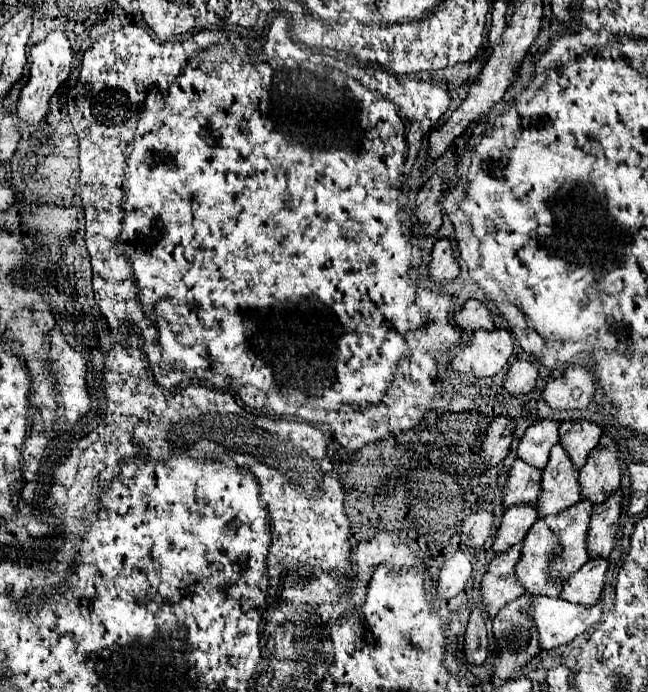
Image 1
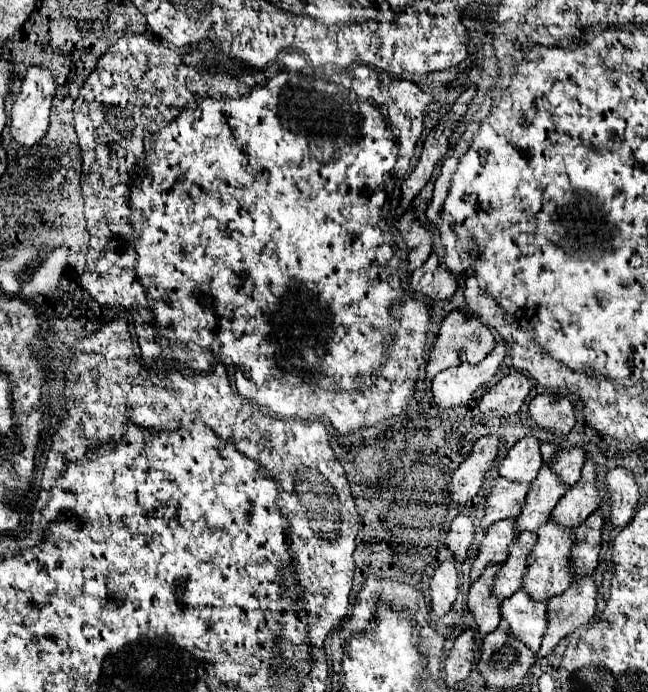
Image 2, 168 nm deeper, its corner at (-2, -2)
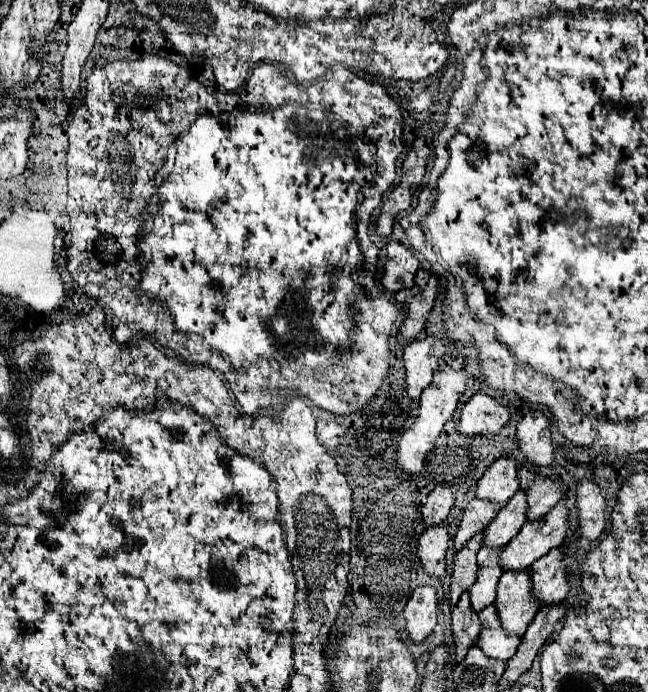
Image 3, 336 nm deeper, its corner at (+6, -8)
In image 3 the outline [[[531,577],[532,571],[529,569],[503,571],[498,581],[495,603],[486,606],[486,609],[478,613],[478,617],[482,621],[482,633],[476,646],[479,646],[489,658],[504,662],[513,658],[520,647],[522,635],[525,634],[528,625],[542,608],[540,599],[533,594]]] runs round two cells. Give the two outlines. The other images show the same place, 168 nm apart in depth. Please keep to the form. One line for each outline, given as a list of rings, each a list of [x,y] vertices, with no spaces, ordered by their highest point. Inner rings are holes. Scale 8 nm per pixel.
[[[506,570],[498,581],[495,605],[507,632],[524,635],[542,604],[533,594],[532,571]]]
[[[495,603],[486,606],[486,609],[478,613],[478,617],[482,621],[482,633],[476,646],[479,646],[489,658],[504,662],[513,658],[520,647],[522,635],[507,632],[504,629]]]

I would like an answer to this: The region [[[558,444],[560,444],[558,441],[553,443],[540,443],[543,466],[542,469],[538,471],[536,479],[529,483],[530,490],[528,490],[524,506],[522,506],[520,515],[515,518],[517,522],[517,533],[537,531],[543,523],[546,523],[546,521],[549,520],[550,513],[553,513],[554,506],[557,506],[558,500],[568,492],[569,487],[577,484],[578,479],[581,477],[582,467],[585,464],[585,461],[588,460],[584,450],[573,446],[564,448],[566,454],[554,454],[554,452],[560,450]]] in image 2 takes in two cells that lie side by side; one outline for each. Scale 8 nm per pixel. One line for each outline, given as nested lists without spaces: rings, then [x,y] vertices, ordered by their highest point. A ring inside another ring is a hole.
[[[558,441],[540,443],[543,465],[549,466],[566,486],[574,486],[581,477],[582,467],[588,460],[587,456],[582,448],[576,446],[564,448],[566,454],[554,454],[560,450],[558,444]]]
[[[542,466],[536,479],[529,483],[530,490],[525,498],[520,515],[515,518],[517,533],[538,530],[550,518],[558,500],[568,492],[569,486],[559,480],[549,466]]]

